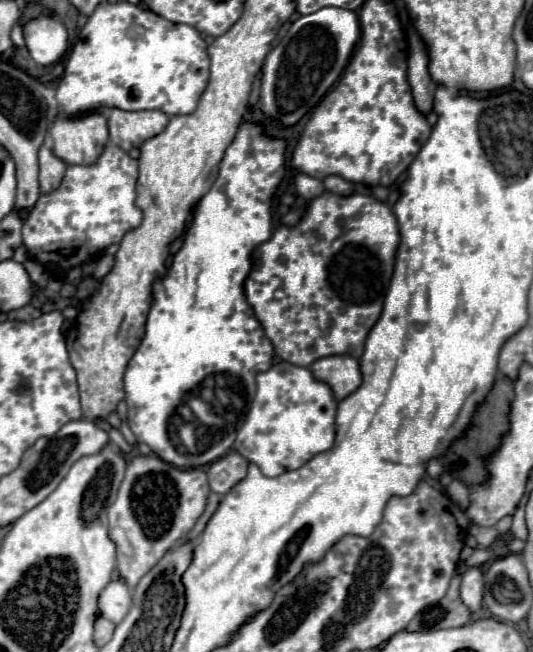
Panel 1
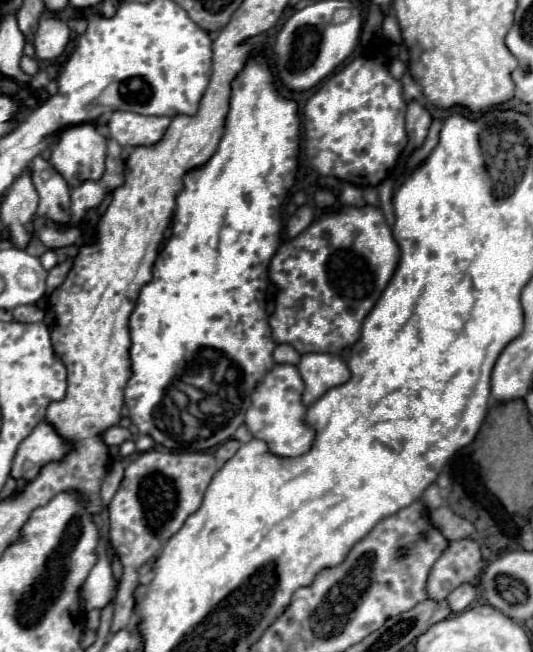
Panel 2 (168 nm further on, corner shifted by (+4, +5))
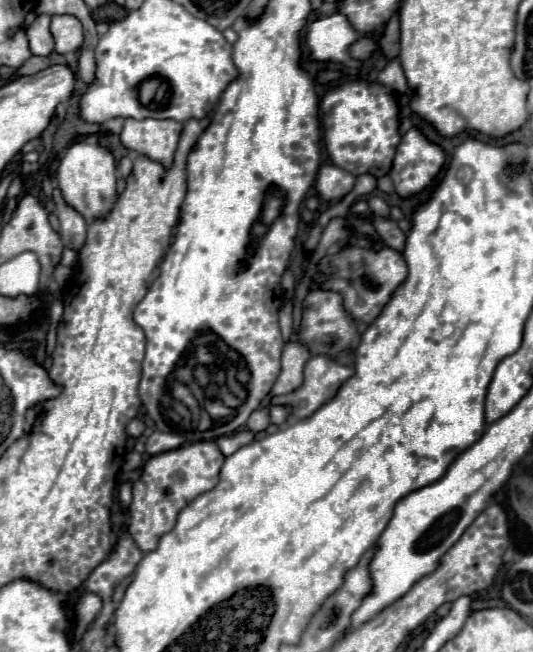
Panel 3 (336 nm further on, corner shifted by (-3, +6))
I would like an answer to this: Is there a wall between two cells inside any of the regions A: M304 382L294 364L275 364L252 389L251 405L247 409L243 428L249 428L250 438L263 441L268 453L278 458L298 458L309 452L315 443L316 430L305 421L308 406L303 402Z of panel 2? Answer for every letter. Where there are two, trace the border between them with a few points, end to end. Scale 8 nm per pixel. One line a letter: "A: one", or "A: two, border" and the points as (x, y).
A: one

